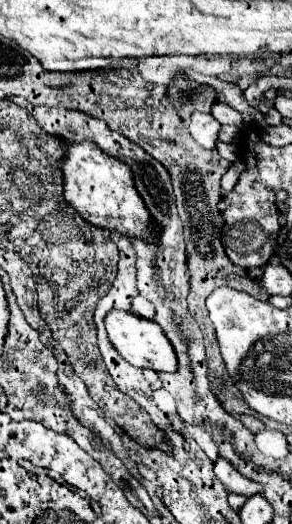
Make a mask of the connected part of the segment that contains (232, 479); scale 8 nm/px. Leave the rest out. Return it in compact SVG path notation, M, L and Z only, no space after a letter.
M226 458L216 460L214 472L216 472L218 480L226 486L228 492L236 492L236 494L244 494L244 496L254 496L254 494L262 492L262 484L258 484L254 480L246 480Z

